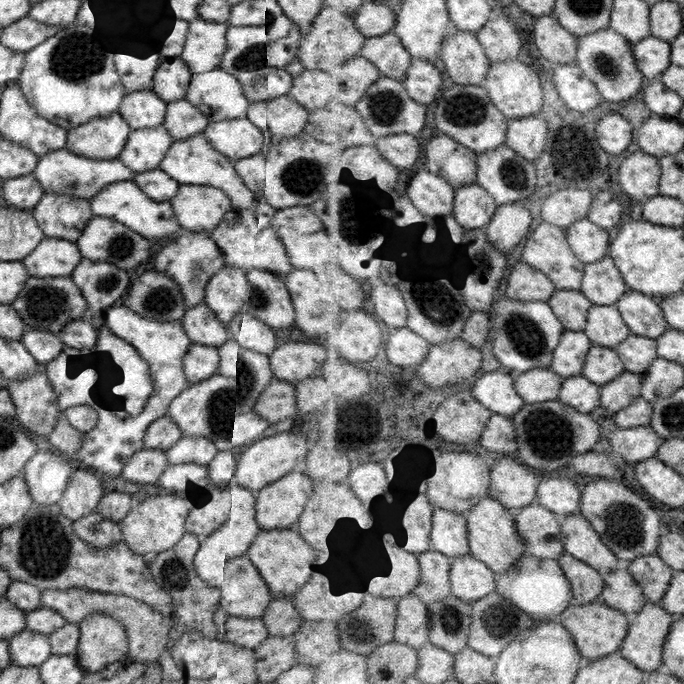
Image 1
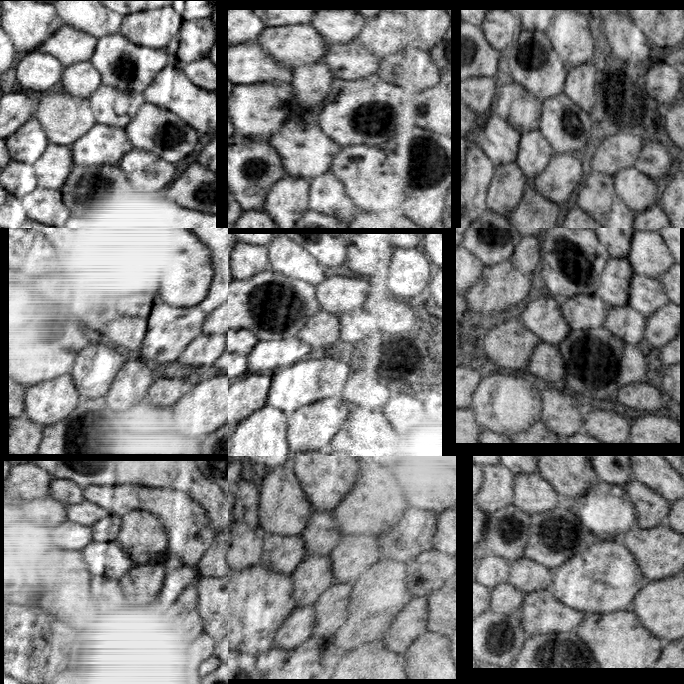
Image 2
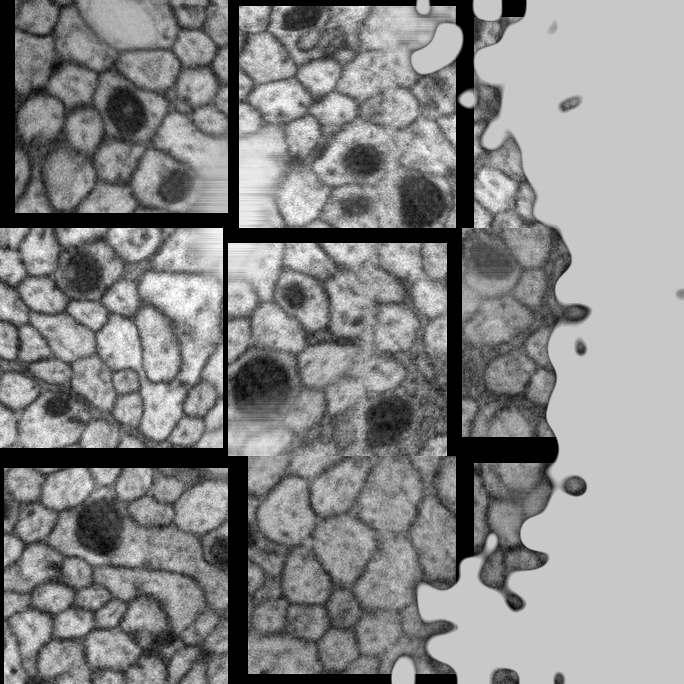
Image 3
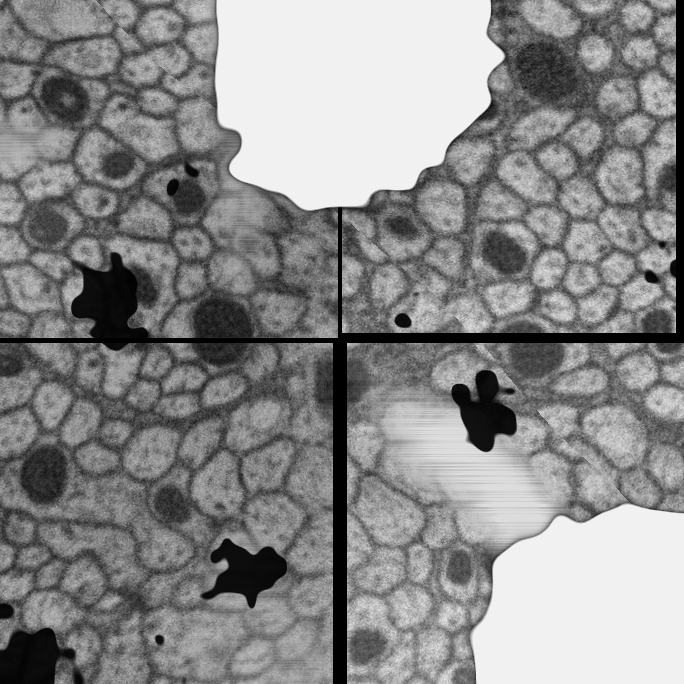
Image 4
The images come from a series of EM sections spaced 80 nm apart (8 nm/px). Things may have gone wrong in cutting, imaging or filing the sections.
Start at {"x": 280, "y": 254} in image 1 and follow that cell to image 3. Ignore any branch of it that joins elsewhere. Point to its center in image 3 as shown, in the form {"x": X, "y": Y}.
{"x": 300, "y": 253}

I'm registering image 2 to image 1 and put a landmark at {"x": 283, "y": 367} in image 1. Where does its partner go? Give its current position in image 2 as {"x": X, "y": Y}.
{"x": 330, "y": 295}

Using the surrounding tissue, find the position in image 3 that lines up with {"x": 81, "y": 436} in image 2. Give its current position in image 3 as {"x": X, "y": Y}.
{"x": 93, "y": 518}

